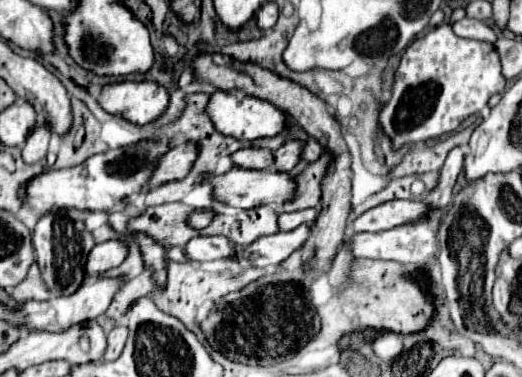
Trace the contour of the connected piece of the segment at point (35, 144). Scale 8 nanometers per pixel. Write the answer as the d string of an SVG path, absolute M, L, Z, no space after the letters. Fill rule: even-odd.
M38 122L34 126L34 130L30 132L24 148L22 148L22 158L32 164L38 162L46 156L46 148L48 148L48 140L50 140L50 128L46 126L46 122Z

